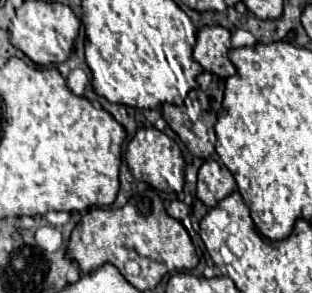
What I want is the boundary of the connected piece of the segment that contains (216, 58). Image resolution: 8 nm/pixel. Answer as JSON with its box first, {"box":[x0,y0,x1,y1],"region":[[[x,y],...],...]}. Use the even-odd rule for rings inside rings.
{"box":[193,26,235,78],"region":[[[203,26],[197,32],[197,44],[193,48],[193,58],[211,74],[219,78],[229,78],[235,74],[235,66],[229,60],[231,32],[223,26]]]}

